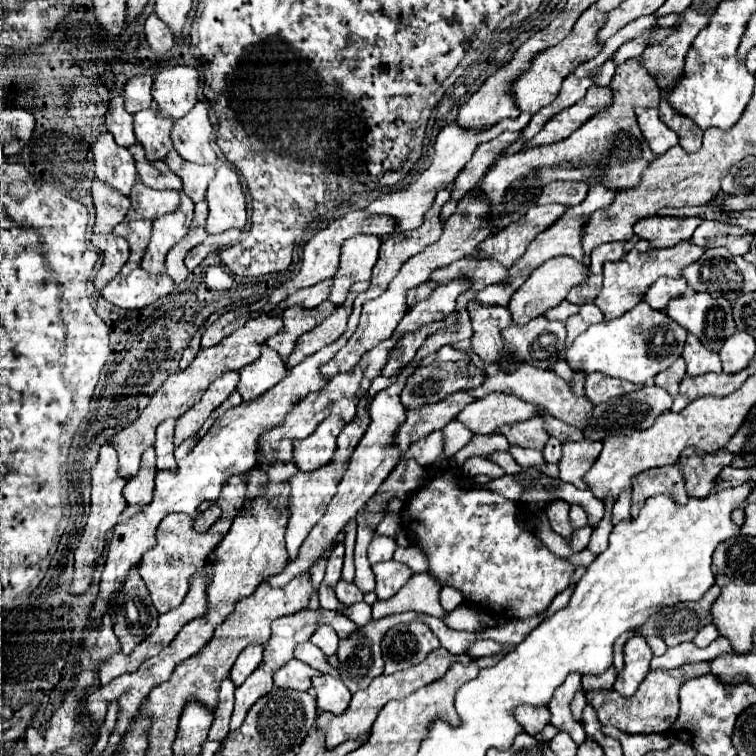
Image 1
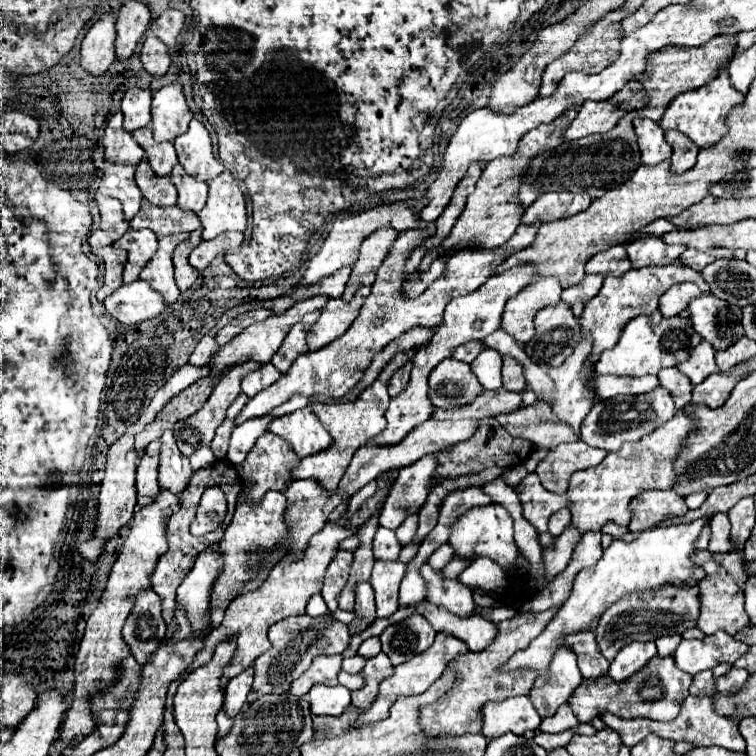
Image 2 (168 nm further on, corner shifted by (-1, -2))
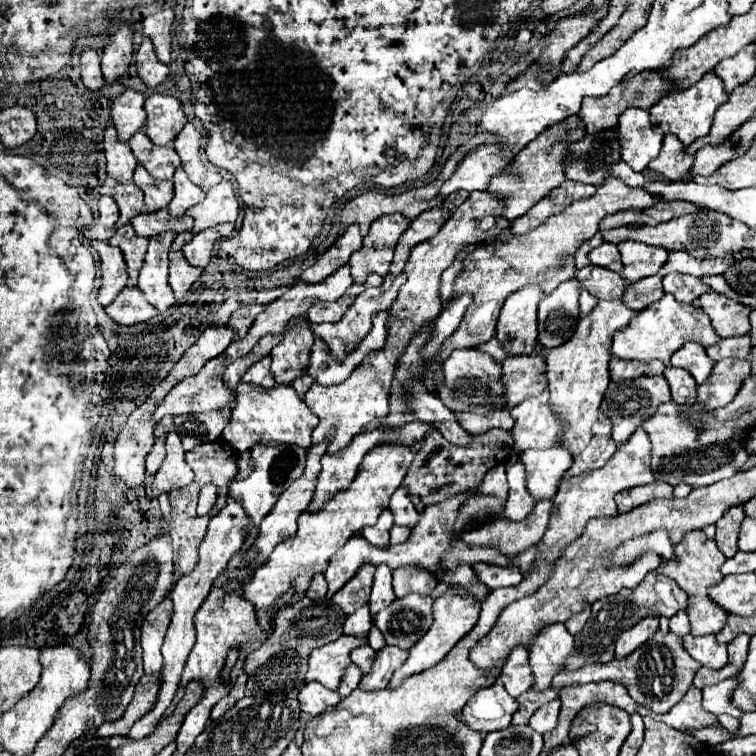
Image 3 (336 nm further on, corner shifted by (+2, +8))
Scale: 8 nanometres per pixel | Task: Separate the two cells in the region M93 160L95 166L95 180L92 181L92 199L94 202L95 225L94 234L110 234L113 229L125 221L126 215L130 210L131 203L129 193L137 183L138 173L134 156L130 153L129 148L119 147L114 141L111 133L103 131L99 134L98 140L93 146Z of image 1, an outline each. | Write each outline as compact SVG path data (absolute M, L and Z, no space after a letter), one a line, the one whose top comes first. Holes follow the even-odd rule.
M103 131L93 146L93 160L95 180L120 192L121 196L129 197L132 187L139 180L129 148L119 147L111 133Z
M93 180L91 186L91 196L96 207L93 233L113 233L113 229L125 221L130 210L129 197L121 196L120 192L108 188L108 185L102 181Z

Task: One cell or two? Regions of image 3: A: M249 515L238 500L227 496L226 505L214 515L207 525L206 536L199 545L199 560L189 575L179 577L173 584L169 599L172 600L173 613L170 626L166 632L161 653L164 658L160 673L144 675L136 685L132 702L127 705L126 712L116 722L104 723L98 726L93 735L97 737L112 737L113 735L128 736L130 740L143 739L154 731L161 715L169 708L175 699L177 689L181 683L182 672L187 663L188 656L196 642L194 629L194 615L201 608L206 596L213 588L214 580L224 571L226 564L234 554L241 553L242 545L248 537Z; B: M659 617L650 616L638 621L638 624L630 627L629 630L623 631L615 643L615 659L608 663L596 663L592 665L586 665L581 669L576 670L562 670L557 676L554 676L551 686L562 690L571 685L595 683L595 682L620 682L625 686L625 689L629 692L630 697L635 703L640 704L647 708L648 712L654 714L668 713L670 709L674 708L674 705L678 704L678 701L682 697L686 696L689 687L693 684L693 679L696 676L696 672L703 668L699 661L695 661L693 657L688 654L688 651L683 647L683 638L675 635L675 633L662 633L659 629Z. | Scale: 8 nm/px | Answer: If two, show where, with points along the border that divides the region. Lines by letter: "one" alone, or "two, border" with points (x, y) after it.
A: two, border (160, 673), (158, 694), (154, 704), (129, 729), (126, 733), (127, 735)
B: two, border (659, 630), (628, 655), (615, 657)

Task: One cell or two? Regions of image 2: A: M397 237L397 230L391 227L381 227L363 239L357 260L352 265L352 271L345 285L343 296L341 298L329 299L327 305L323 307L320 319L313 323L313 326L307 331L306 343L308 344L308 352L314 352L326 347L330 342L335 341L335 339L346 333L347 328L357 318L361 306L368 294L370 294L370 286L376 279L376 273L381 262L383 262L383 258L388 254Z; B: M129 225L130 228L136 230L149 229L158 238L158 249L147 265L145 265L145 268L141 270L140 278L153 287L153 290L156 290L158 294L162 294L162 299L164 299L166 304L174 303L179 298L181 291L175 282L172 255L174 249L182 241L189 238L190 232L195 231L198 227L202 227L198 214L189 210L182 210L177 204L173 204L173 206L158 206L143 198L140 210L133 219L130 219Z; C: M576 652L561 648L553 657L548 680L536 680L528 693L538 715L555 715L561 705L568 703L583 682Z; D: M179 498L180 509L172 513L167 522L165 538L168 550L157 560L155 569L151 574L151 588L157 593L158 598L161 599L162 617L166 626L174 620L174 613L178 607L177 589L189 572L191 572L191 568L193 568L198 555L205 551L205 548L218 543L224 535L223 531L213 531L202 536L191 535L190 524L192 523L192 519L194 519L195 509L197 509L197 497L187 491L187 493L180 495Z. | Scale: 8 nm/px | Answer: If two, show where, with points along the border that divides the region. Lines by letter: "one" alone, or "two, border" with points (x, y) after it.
A: two, border (369, 286), (364, 285), (361, 287), (348, 302), (339, 298)
B: two, border (189, 232), (181, 231), (158, 238)
C: one
D: one

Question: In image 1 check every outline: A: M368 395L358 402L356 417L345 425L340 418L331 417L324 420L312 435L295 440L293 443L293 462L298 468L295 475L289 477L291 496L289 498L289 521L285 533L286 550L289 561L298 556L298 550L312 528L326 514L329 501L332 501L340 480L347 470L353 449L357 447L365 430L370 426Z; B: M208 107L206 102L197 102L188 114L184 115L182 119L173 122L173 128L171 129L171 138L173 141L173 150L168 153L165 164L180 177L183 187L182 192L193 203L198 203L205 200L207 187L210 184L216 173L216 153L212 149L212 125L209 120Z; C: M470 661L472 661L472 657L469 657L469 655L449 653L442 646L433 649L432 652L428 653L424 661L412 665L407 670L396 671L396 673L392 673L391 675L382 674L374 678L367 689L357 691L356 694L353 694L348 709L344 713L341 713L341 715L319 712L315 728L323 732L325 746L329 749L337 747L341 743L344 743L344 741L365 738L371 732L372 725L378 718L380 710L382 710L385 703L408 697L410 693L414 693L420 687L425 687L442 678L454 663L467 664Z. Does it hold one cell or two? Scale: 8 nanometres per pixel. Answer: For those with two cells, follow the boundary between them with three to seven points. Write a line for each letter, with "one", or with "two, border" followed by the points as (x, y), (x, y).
A: two, border (345, 425), (337, 434), (336, 447), (327, 463), (308, 471), (298, 470)
B: two, border (173, 150), (186, 160), (199, 164), (213, 165)
C: one

